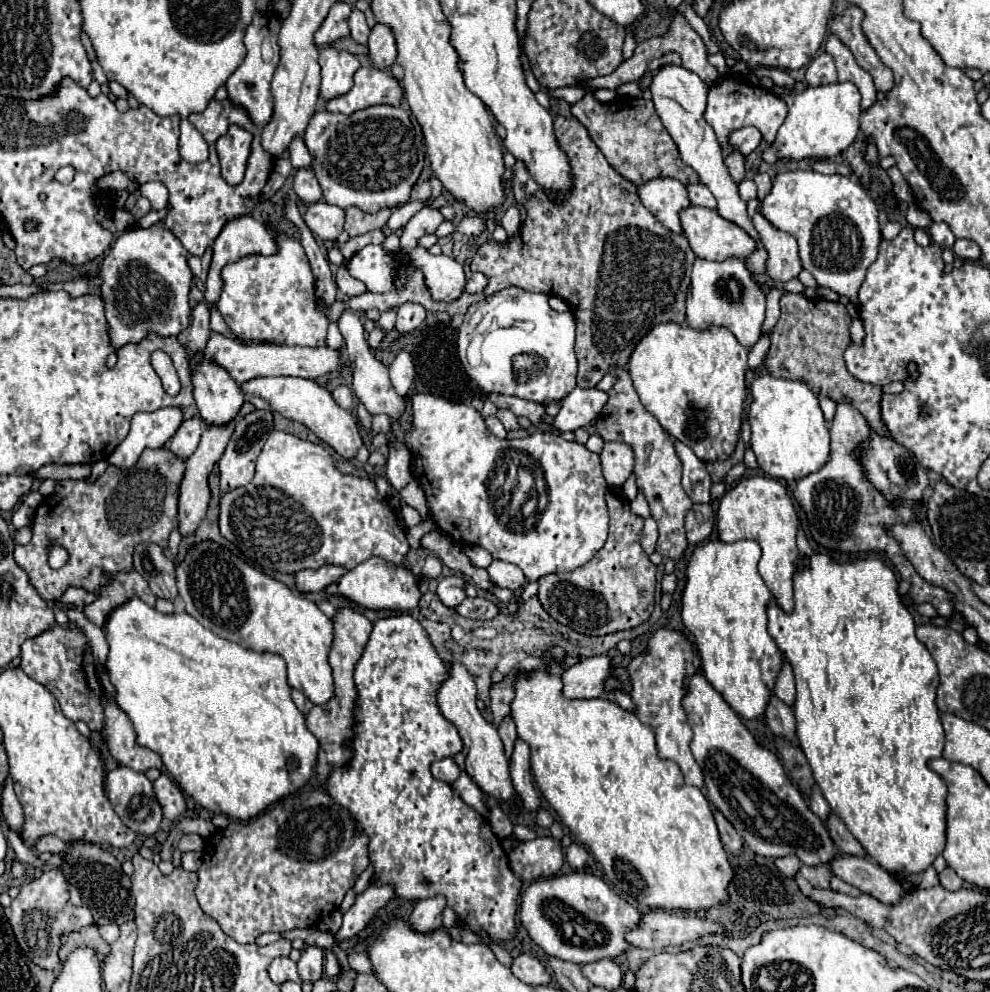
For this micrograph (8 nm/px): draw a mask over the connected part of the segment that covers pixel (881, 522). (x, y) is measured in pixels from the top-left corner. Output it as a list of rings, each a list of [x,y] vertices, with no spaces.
[[[846,402],[838,404],[830,434],[832,434],[830,460],[816,474],[808,474],[800,478],[794,488],[794,498],[800,502],[806,514],[806,528],[810,536],[822,548],[828,548],[840,554],[884,552],[892,560],[900,578],[910,582],[912,588],[908,594],[914,600],[914,604],[930,602],[940,616],[950,618],[954,612],[952,594],[946,588],[926,582],[916,572],[916,568],[906,560],[900,548],[900,542],[886,532],[890,526],[898,522],[910,524],[916,516],[920,516],[914,512],[914,506],[922,502],[912,502],[912,500],[892,500],[890,502],[884,498],[882,492],[870,486],[870,480],[866,478],[866,470],[862,470],[862,450],[858,450],[858,446],[866,446],[866,438],[870,438],[870,426],[852,404],[846,404]]]

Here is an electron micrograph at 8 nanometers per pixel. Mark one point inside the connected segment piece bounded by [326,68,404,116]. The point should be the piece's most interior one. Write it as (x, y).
(372, 86)

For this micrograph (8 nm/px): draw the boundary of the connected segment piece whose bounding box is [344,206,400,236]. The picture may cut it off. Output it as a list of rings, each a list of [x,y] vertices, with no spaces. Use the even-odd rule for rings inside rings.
[[[350,206],[346,208],[346,222],[344,222],[344,230],[350,234],[350,236],[360,236],[360,234],[366,234],[374,228],[382,228],[388,218],[392,216],[394,210],[398,210],[400,206],[390,206],[390,208],[382,208],[374,214],[366,214],[362,210],[358,210],[356,206]]]

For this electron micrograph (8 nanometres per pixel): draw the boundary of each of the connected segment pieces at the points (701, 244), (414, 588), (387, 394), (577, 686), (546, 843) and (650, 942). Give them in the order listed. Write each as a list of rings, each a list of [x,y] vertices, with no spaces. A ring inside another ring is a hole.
[[[690,206],[680,212],[680,220],[682,220],[684,236],[688,238],[690,248],[694,250],[698,258],[722,262],[728,258],[748,258],[756,250],[756,240],[750,234],[746,234],[746,230],[736,226],[734,222],[722,218],[716,210],[708,210],[702,206]]]
[[[370,558],[356,568],[348,570],[338,582],[332,582],[326,586],[326,596],[344,596],[352,602],[356,602],[362,608],[370,610],[398,610],[408,612],[418,606],[420,602],[420,584],[418,578],[406,568],[406,566],[394,566],[392,562],[386,562],[382,558]]]
[[[344,310],[338,318],[338,328],[346,340],[346,348],[350,354],[350,362],[352,362],[352,372],[354,372],[354,394],[358,396],[358,400],[366,406],[366,410],[370,414],[388,414],[392,418],[400,418],[404,412],[404,398],[400,398],[396,394],[396,390],[392,388],[392,382],[388,378],[388,368],[378,362],[370,350],[370,346],[366,344],[364,338],[364,326],[362,326],[362,318],[352,314],[352,310]]]
[[[608,656],[584,658],[562,672],[562,694],[566,698],[600,698],[604,680],[610,676],[612,662]]]
[[[540,836],[518,844],[510,852],[510,868],[522,882],[532,882],[540,876],[556,876],[562,868],[564,854],[560,842],[550,836]]]
[[[650,910],[642,916],[640,926],[626,934],[626,940],[636,948],[658,950],[664,946],[682,946],[708,934],[730,936],[730,932],[714,920],[698,916],[680,916],[676,912],[664,910]]]

